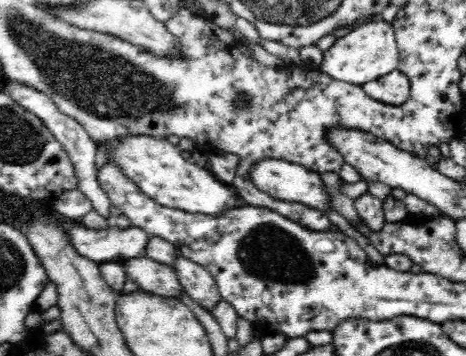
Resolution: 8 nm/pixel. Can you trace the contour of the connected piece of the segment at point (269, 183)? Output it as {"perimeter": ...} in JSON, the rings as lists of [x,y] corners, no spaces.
{"perimeter":[[[266,157],[257,161],[249,170],[251,170],[249,176],[254,185],[277,199],[302,203],[324,213],[327,211],[327,207],[331,206],[325,183],[321,180],[320,173],[316,171],[311,171],[299,164],[289,163],[284,159],[267,159]]]}

